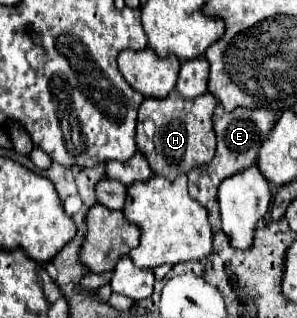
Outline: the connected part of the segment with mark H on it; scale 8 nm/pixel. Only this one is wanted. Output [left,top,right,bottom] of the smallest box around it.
[137,90,217,178]

